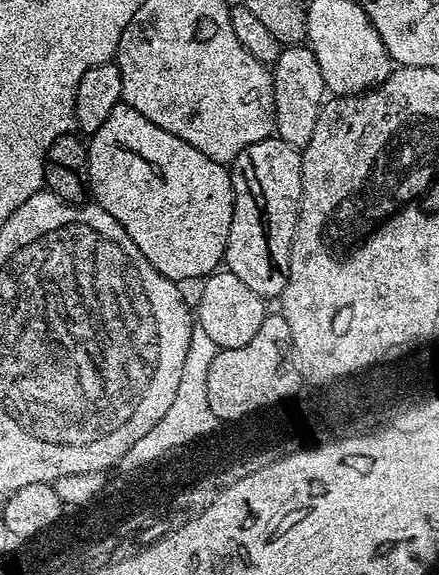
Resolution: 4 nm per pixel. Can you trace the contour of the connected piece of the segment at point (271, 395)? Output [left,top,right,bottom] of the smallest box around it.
[208,314,302,422]

